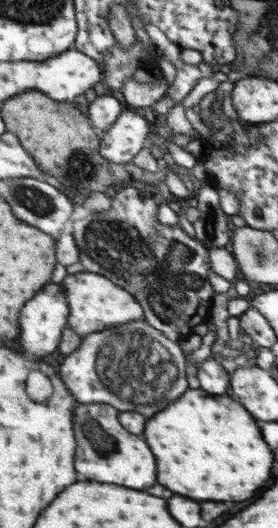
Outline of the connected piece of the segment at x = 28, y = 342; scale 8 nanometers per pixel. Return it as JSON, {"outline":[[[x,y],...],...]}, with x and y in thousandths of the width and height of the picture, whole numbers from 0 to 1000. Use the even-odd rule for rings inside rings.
{"outline":[[[227,534],[169,538],[169,545],[155,545],[155,553],[140,553],[140,561],[126,561],[126,568],[104,568],[97,580],[76,591],[76,655],[83,667],[119,674],[119,678],[155,678],[176,670],[205,670],[205,655],[219,648],[227,625],[245,621],[255,581],[248,566],[237,561]]]}

